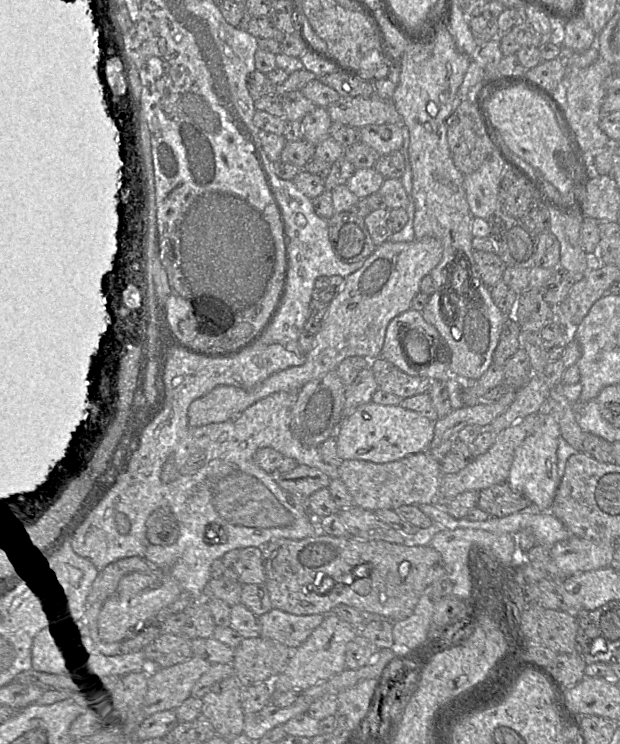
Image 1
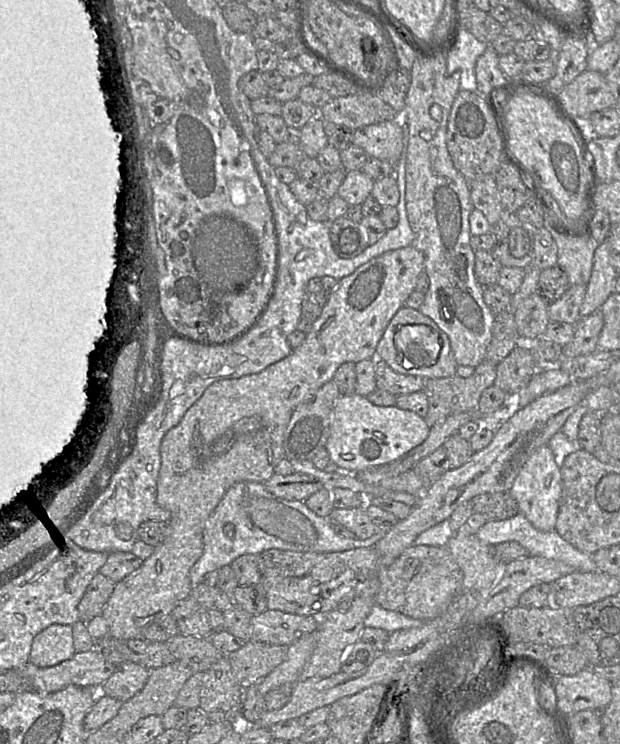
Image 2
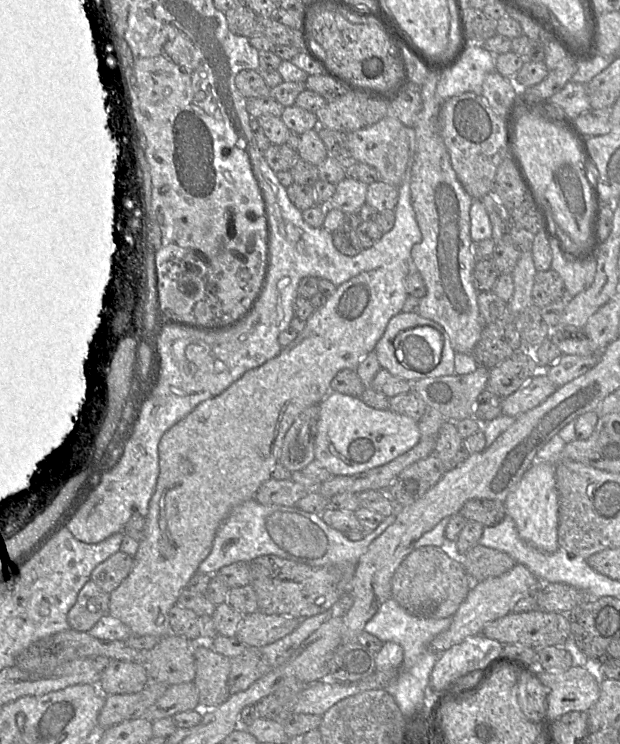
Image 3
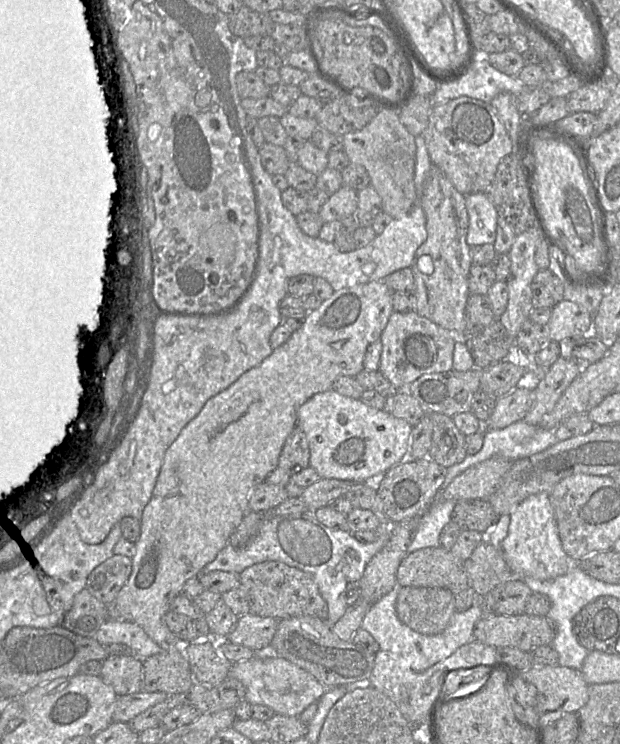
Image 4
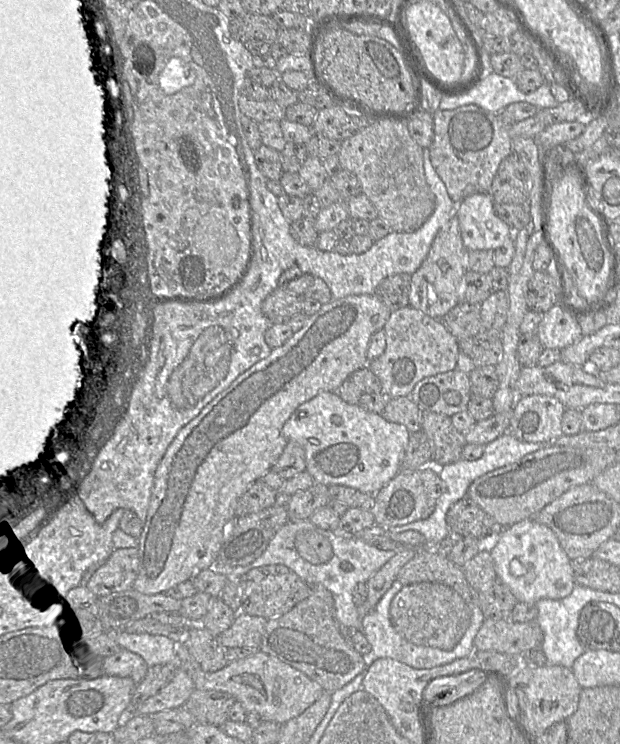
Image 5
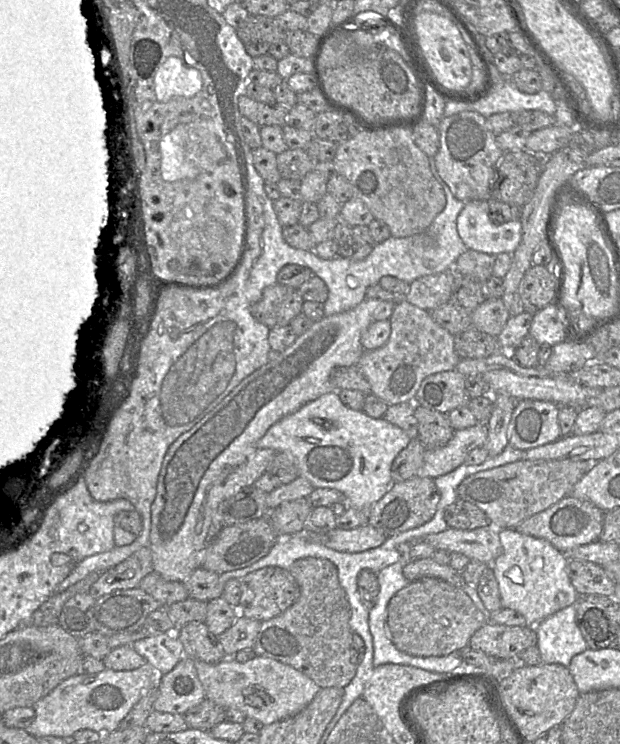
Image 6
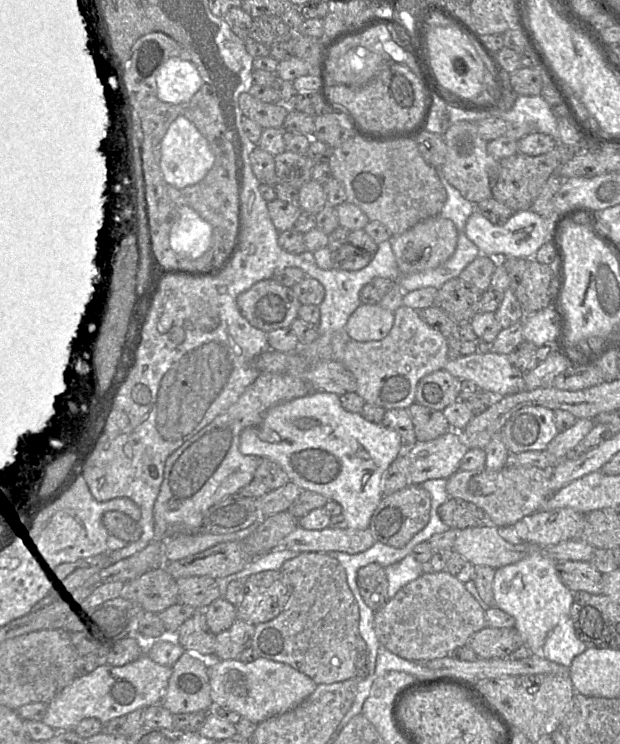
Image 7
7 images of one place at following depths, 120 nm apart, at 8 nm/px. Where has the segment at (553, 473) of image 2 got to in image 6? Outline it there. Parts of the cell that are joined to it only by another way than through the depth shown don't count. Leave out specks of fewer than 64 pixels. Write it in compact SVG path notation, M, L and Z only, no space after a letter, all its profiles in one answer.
M515 528L497 530L503 552L490 566L499 585L503 608L520 612L524 616L527 626L535 626L545 618L576 602L579 595L569 579L569 560L564 553L555 548L549 541L520 533Z

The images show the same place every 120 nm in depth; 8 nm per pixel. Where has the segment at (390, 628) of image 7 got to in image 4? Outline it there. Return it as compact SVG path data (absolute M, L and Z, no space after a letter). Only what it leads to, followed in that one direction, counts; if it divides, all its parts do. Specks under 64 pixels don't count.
M400 587L396 613L401 622L424 635L443 632L456 612L452 592L444 588Z

